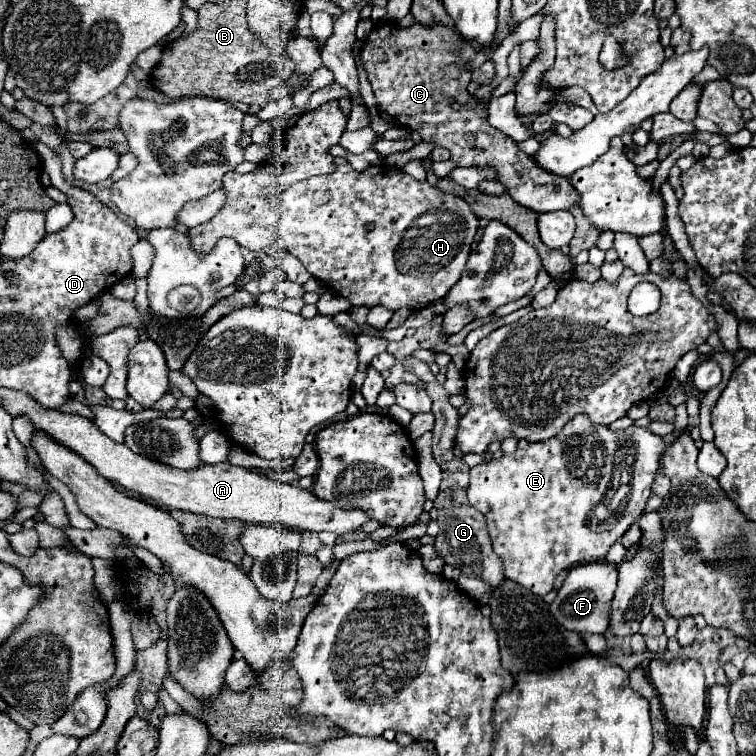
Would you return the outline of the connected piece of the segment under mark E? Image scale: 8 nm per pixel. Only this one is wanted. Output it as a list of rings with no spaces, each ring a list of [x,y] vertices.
[[[580,415],[572,417],[550,441],[530,443],[528,447],[540,447],[540,451],[516,449],[512,455],[502,455],[500,459],[472,467],[468,499],[486,517],[494,553],[504,565],[504,577],[544,597],[552,591],[560,571],[582,561],[600,561],[644,513],[666,443],[646,427],[610,431],[610,427],[592,425],[590,419]]]

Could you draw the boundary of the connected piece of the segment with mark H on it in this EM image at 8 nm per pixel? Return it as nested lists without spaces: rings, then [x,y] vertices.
[[[340,165],[334,169],[334,173],[328,175],[318,175],[318,177],[310,177],[306,181],[298,181],[294,185],[290,185],[284,193],[282,193],[282,201],[280,201],[280,225],[278,225],[278,241],[284,249],[288,249],[294,257],[298,257],[302,261],[302,265],[310,271],[310,275],[314,279],[318,279],[320,283],[324,283],[330,291],[342,295],[344,299],[348,299],[352,305],[366,305],[376,307],[376,305],[384,305],[390,311],[396,311],[400,307],[408,307],[408,309],[420,309],[426,307],[430,303],[434,303],[436,299],[444,297],[452,285],[458,283],[458,279],[464,273],[466,261],[470,257],[470,247],[474,243],[476,231],[480,227],[480,221],[476,217],[476,213],[470,209],[470,205],[456,195],[444,193],[438,187],[430,185],[428,181],[416,181],[414,177],[410,177],[408,173],[404,173],[398,167],[390,167],[390,165],[370,165],[364,171],[356,171],[350,165]]]

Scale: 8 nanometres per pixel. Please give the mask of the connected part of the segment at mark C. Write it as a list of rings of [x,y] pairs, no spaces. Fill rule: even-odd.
[[[384,23],[368,35],[360,61],[366,69],[378,107],[386,111],[396,125],[420,131],[424,141],[434,141],[436,145],[446,147],[458,167],[480,165],[496,169],[498,179],[510,197],[536,213],[560,211],[578,205],[580,195],[568,179],[540,169],[526,153],[522,153],[514,139],[486,123],[488,113],[484,105],[474,109],[464,107],[460,111],[450,107],[454,101],[462,105],[468,103],[466,87],[472,79],[472,71],[464,69],[464,65],[472,55],[476,55],[472,45],[464,43],[454,29],[448,29],[442,23],[434,27],[414,23],[406,29],[396,23]],[[384,59],[388,59],[388,63],[382,63]]]

